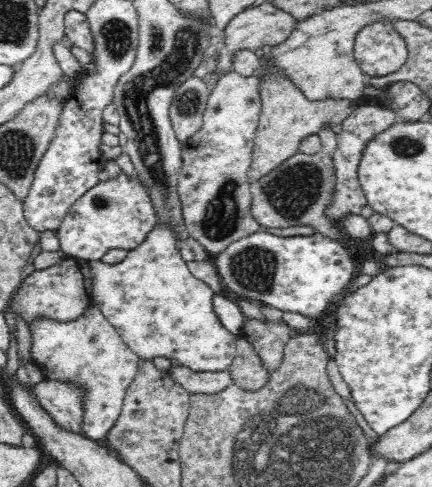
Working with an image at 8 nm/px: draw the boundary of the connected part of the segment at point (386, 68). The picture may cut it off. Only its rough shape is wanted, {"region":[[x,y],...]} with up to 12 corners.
{"region":[[372,23],[354,48],[366,76],[393,74],[407,60],[393,24]]}

